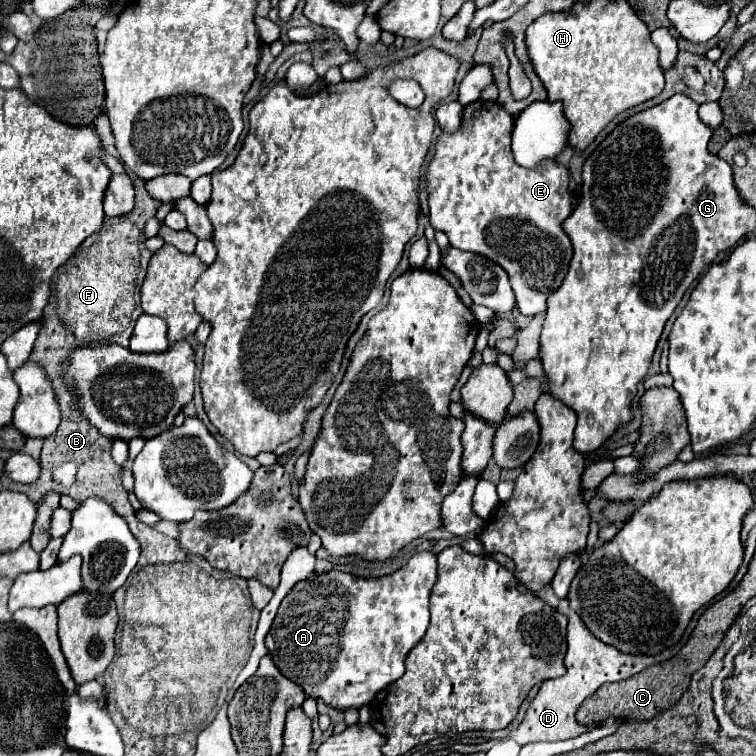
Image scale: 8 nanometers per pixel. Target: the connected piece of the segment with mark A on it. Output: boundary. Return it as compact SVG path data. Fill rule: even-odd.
M428 550L414 554L406 566L380 578L358 578L340 570L330 570L298 582L282 600L266 636L266 648L274 664L288 680L296 682L306 696L320 698L332 708L346 710L368 704L380 690L404 674L406 654L420 642L428 628L428 602L432 586L436 584L436 566L436 554Z

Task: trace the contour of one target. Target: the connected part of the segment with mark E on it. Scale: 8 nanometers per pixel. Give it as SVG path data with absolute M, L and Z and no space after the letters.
M476 100L464 108L460 130L438 138L434 158L426 174L428 204L432 208L430 224L434 230L442 230L458 250L482 254L500 264L510 276L518 310L524 316L536 316L546 312L546 298L560 288L568 272L572 244L562 230L562 222L570 216L572 202L568 192L568 170L562 164L548 162L548 166L528 170L514 162L510 150L512 124L512 114L500 110L498 102Z

